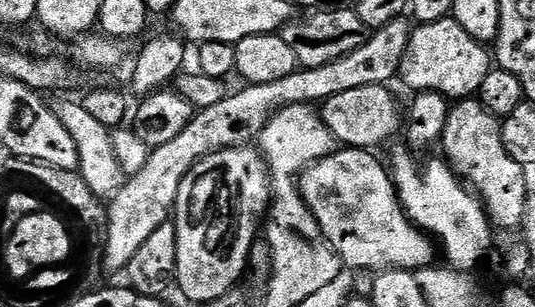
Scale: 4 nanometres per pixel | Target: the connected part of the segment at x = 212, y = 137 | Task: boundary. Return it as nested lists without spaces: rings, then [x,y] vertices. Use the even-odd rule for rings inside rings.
[[[401,18],[386,26],[375,29],[368,40],[358,50],[317,68],[300,68],[290,78],[282,78],[279,82],[250,84],[241,87],[241,92],[233,91],[222,102],[214,102],[214,106],[201,108],[193,115],[190,126],[166,142],[166,146],[158,146],[148,153],[148,161],[138,174],[127,177],[115,196],[107,205],[108,233],[102,246],[104,251],[105,273],[123,273],[130,266],[130,258],[138,254],[138,250],[158,230],[158,226],[169,223],[173,219],[178,186],[182,186],[182,178],[202,159],[220,148],[243,148],[251,145],[260,135],[260,131],[268,125],[272,115],[286,106],[295,104],[319,105],[334,98],[334,94],[343,94],[346,90],[358,90],[358,86],[387,85],[388,80],[397,79],[402,54],[412,37],[414,24],[411,19]]]

